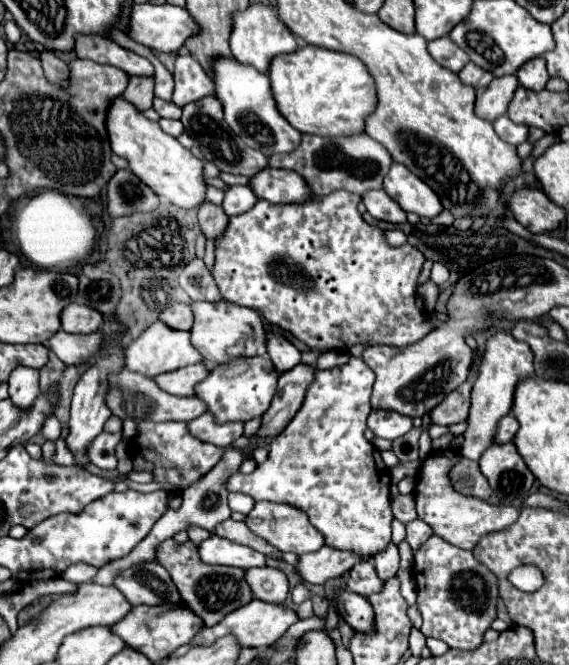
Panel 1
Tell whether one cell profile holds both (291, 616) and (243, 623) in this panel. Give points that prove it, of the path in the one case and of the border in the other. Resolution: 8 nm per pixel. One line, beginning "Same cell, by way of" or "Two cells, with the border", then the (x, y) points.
Same cell, by way of (270, 623), (254, 617)

